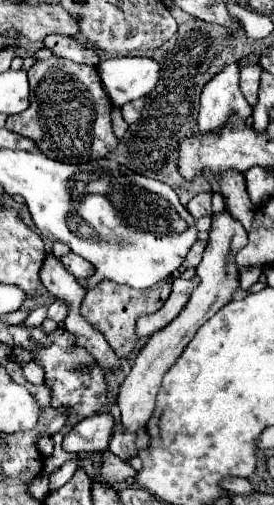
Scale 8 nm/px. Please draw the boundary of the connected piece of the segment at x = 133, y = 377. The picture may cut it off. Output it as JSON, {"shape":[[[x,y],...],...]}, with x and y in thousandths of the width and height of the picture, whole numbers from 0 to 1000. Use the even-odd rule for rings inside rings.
{"shape":[[[803,422],[774,430],[774,453],[766,453],[766,477],[759,489],[737,505],[730,525],[715,529],[715,545],[730,550],[730,560],[701,582],[693,596],[679,602],[657,622],[613,640],[599,651],[584,651],[577,659],[562,659],[533,687],[504,699],[474,739],[460,743],[453,758],[438,762],[438,778],[431,778],[431,806],[445,814],[445,850],[460,857],[496,857],[504,846],[526,846],[533,834],[547,830],[547,818],[562,810],[562,786],[584,770],[591,747],[606,739],[606,731],[620,731],[620,723],[657,707],[657,699],[672,695],[672,687],[686,683],[686,675],[708,667],[708,659],[796,616],[810,612],[847,584],[876,572],[869,560],[869,533],[854,525],[854,509],[861,501],[898,485],[905,469],[898,469],[898,453],[883,450],[876,438],[854,438],[854,430],[839,430],[839,422]]]}

